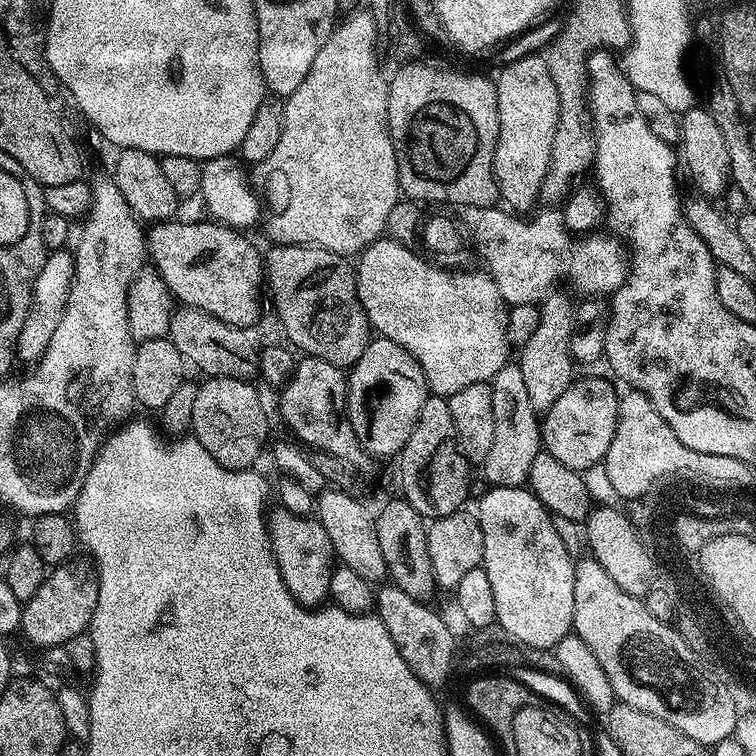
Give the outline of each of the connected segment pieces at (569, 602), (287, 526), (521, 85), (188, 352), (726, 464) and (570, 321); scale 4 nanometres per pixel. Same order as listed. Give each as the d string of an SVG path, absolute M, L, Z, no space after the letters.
M489 487L488 493L478 501L478 519L482 526L486 578L494 589L496 618L501 628L518 642L535 648L551 648L573 631L574 570L576 565L562 539L558 538L553 515L543 502L527 487Z
M283 510L271 513L268 535L272 538L272 553L280 567L282 578L291 594L300 604L318 606L329 599L330 574L334 567L332 543L319 520L298 516Z
M529 54L514 62L504 64L501 69L500 77L495 77L494 80L500 129L496 139L492 172L496 176L496 191L499 199L505 200L503 203L513 213L528 214L537 207L535 204L538 204L540 200L540 187L552 161L554 130L558 126L558 89L554 86L554 78L550 78L550 66L546 66L543 55Z
M180 306L170 318L167 339L178 346L178 354L182 354L191 367L193 364L198 371L205 372L205 377L229 376L251 381L260 370L260 348L252 334L247 328L227 324L197 308Z
M628 390L625 393L620 396L616 429L610 442L610 450L606 450L602 461L604 476L618 495L637 498L653 490L649 481L655 480L661 473L675 471L689 471L692 474L705 475L706 478L735 480L753 485L753 469L747 468L738 458L690 450L690 446L683 444L678 439L678 434L670 430L670 426L662 418L662 414L658 414L650 398L635 390Z
M553 290L544 297L538 308L534 334L530 334L530 342L519 349L518 365L526 382L530 402L537 410L546 410L566 394L566 390L574 382L572 368L572 333L574 331L574 300L563 296L559 290Z

